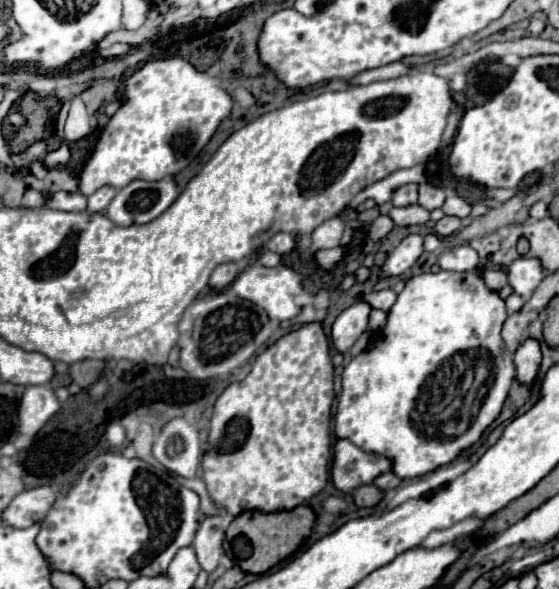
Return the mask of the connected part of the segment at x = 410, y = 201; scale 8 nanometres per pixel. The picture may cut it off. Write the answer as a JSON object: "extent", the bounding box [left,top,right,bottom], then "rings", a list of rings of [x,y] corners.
{"extent":[393,183,417,207],"rings":[[[415,183],[403,185],[393,193],[395,207],[407,207],[407,205],[415,205],[415,203],[417,203],[417,185]]]}

